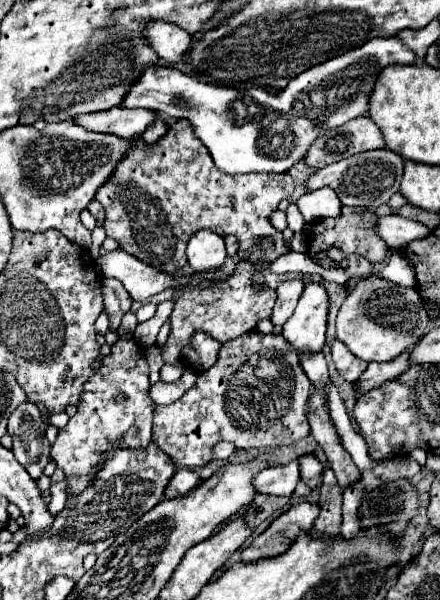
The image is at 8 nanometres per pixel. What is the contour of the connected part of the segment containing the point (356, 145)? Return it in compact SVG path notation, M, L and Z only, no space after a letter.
M359 116L339 128L319 134L303 160L309 168L323 168L353 154L377 150L383 146L385 142L375 122L367 116Z

